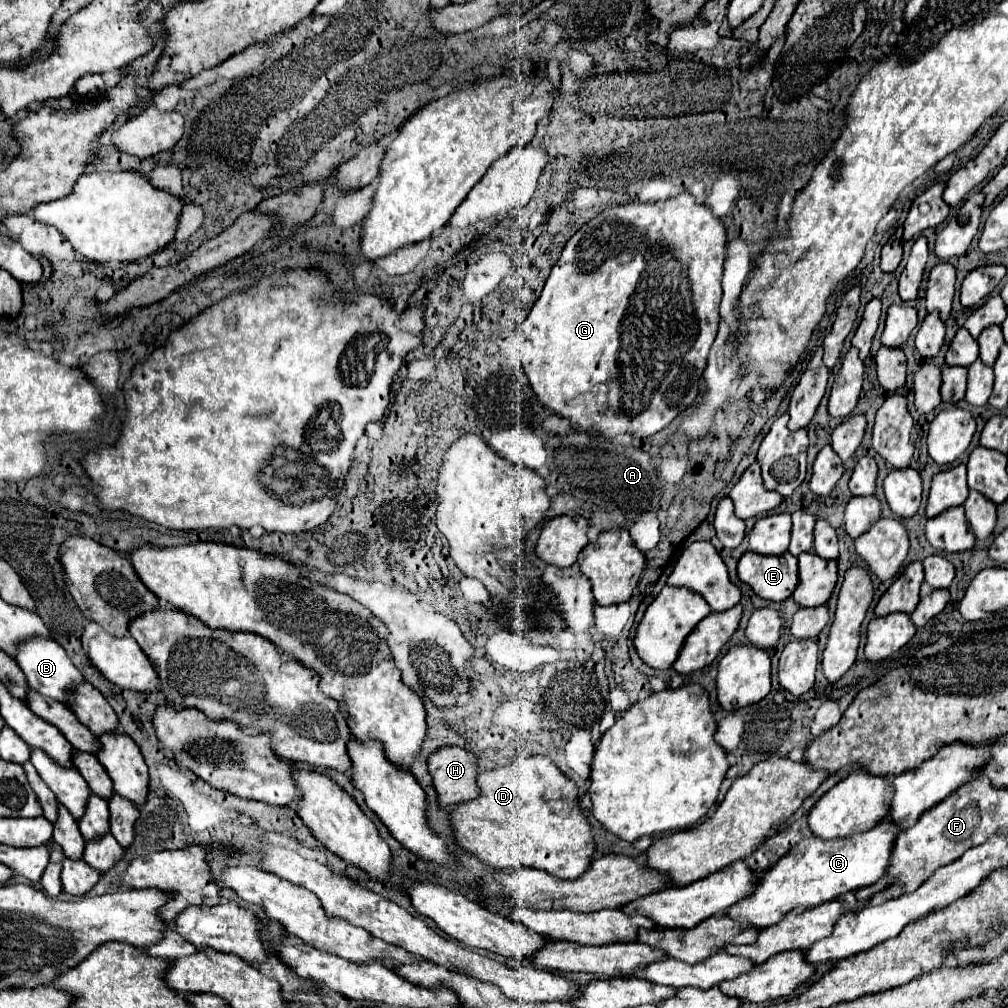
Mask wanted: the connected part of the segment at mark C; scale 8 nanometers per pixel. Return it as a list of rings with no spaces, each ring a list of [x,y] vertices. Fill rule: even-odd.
[[[882,820],[872,830],[852,834],[850,838],[838,840],[820,840],[816,836],[804,838],[792,850],[788,850],[776,864],[764,870],[764,876],[756,880],[754,890],[740,902],[732,904],[726,910],[726,916],[740,924],[768,928],[774,922],[778,922],[786,912],[798,906],[820,906],[824,902],[836,900],[844,892],[870,886],[884,876],[898,832],[900,830],[896,830],[892,822]]]

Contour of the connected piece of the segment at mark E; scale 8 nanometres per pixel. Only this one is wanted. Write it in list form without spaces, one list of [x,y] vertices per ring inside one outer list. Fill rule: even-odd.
[[[746,552],[738,562],[738,576],[750,584],[760,598],[782,602],[798,584],[798,560],[790,552],[784,556]]]

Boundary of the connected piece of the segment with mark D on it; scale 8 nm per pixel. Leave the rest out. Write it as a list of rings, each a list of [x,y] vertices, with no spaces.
[[[546,756],[516,758],[508,766],[480,772],[478,784],[482,790],[480,796],[476,800],[460,804],[450,812],[456,842],[464,850],[476,854],[480,862],[498,870],[516,870],[528,866],[566,880],[580,878],[588,870],[592,856],[596,854],[592,826],[588,818],[582,814],[582,808],[578,804],[576,782],[570,780],[550,758]]]

